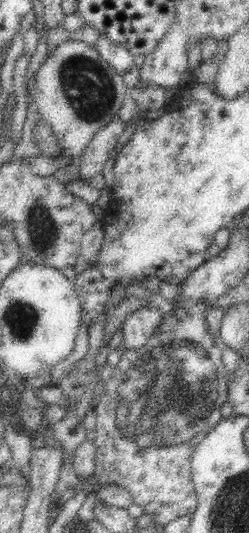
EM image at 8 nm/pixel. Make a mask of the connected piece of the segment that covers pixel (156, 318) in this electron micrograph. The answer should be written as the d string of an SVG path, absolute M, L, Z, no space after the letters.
M139 308L122 320L123 349L137 349L156 331L163 314L153 308Z

